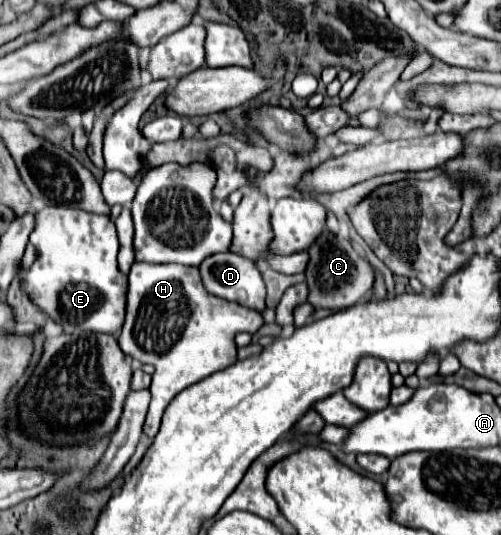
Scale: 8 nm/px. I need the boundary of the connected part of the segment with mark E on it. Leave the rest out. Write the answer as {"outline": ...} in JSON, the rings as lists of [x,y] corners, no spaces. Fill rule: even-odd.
{"outline":[[[43,208],[35,214],[35,218],[37,226],[29,236],[29,242],[37,248],[37,260],[25,274],[25,292],[29,298],[33,296],[33,302],[69,334],[81,330],[113,334],[115,330],[121,330],[127,308],[127,276],[117,266],[119,240],[115,224],[107,216],[71,208]]]}

